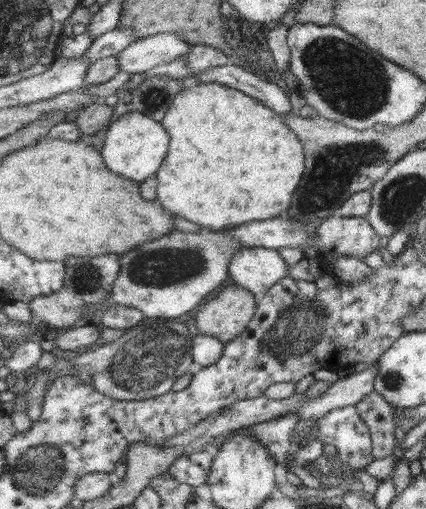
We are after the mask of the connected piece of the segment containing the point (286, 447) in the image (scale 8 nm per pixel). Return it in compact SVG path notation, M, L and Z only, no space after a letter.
M292 412L291 414L285 415L284 417L274 418L262 423L257 423L251 427L242 427L246 428L251 434L254 434L270 451L275 455L277 463L285 466L286 455L288 451L292 451L293 448L293 430L296 427L296 424L299 422L299 415Z

